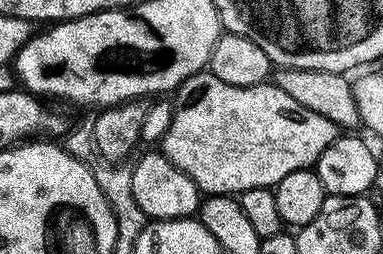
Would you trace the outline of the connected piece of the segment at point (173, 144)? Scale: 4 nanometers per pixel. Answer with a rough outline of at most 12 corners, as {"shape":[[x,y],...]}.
{"shape":[[225,88],[175,94],[161,150],[202,195],[276,188],[339,136],[225,136]]}

